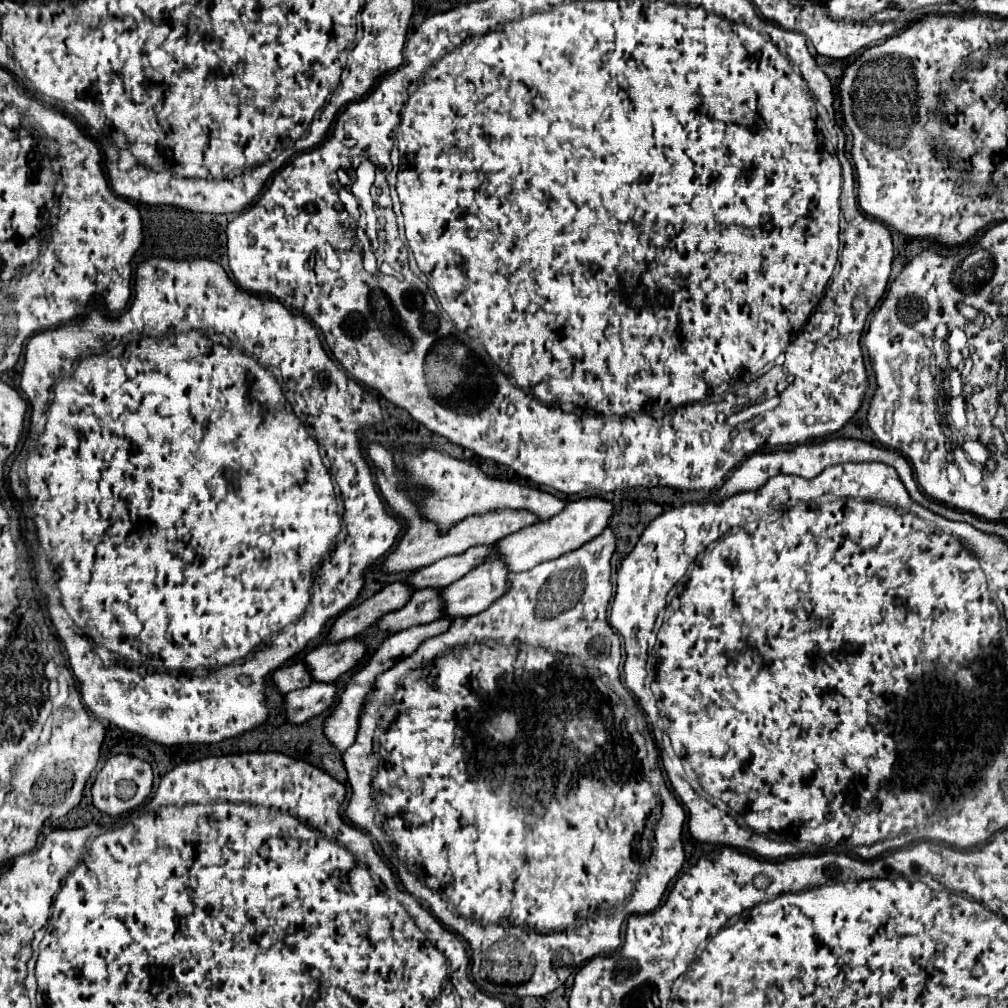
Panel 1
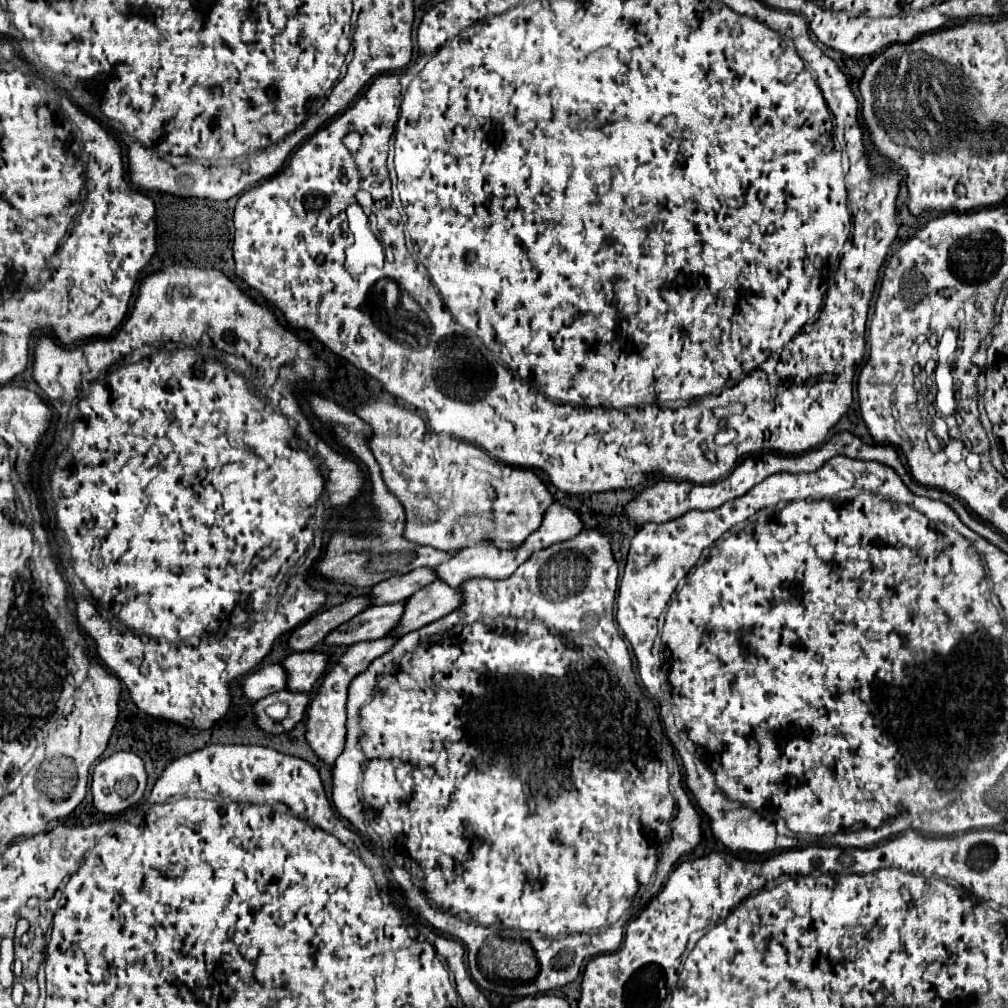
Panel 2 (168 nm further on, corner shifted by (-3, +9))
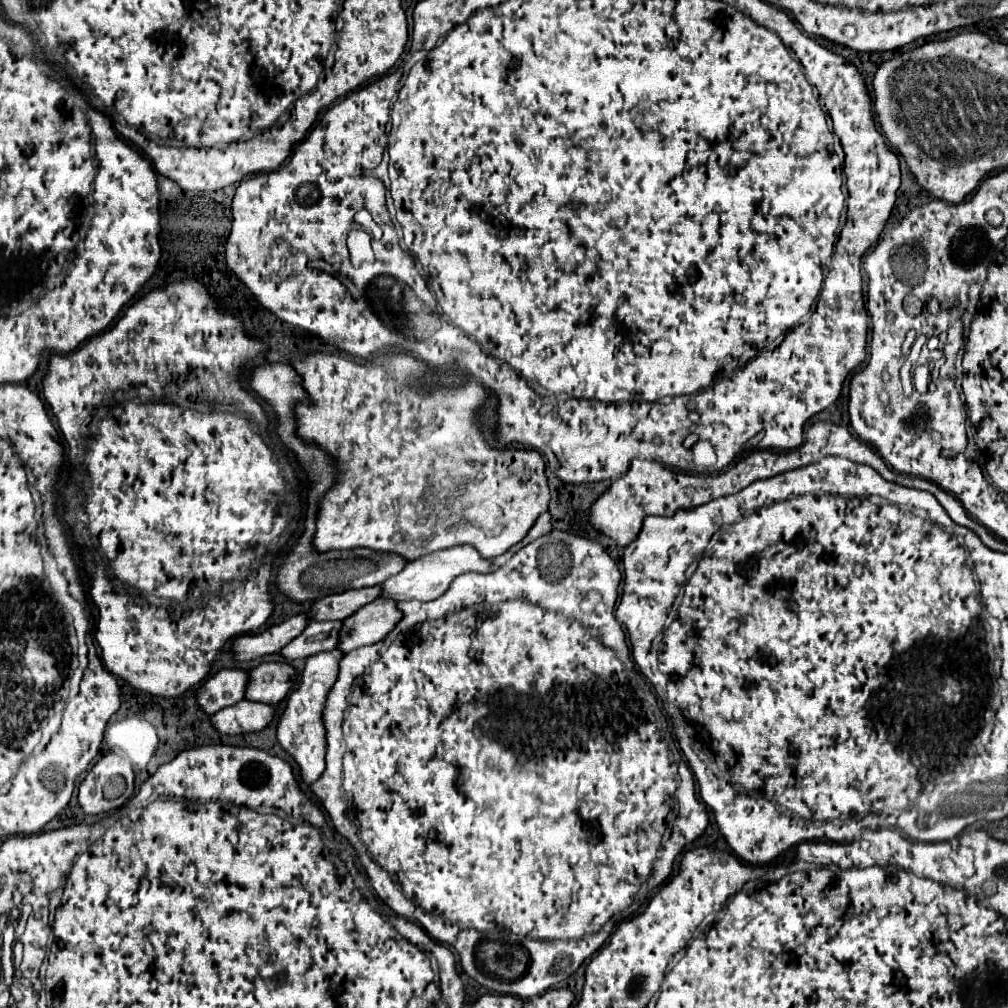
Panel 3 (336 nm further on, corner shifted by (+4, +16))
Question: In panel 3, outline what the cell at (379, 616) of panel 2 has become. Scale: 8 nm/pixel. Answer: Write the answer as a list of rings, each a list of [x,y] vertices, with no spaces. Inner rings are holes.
[[[334,620],[334,622],[312,622],[304,634],[300,634],[296,640],[292,640],[284,650],[282,656],[286,660],[296,660],[296,658],[308,658],[324,650],[334,650],[340,640],[340,630],[344,622]]]

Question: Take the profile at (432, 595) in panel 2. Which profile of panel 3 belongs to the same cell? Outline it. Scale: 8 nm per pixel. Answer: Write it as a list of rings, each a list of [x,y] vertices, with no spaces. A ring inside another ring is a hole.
[[[374,600],[354,612],[344,620],[344,640],[340,640],[340,650],[350,652],[354,648],[380,642],[394,630],[396,622],[402,620],[402,610],[396,600]]]

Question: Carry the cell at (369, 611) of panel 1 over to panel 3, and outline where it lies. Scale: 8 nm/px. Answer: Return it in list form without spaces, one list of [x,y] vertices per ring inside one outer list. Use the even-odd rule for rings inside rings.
[[[298,614],[260,634],[238,636],[232,646],[232,650],[236,652],[236,660],[250,662],[264,654],[280,652],[288,642],[292,642],[296,636],[300,636],[310,622],[312,622],[312,618],[308,614]]]

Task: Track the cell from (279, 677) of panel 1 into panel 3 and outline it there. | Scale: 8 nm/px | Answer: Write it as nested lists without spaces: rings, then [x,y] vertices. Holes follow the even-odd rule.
[[[242,668],[218,670],[214,676],[206,680],[206,684],[196,692],[198,704],[208,714],[216,714],[218,710],[240,702],[246,696],[250,674]]]

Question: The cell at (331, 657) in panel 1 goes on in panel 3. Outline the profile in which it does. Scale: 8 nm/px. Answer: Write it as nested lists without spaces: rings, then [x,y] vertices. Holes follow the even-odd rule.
[[[262,662],[250,670],[250,682],[246,698],[254,702],[278,704],[292,690],[296,680],[296,668],[288,662]]]

